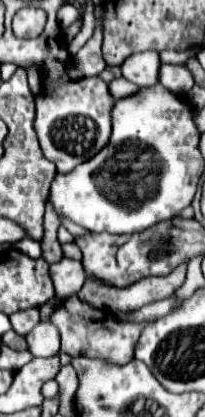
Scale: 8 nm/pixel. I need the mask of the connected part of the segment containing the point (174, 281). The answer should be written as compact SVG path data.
M186 261L178 265L166 277L150 277L130 285L128 289L104 289L98 281L86 281L80 289L80 299L96 309L108 309L112 313L130 313L148 303L168 299L186 279Z

